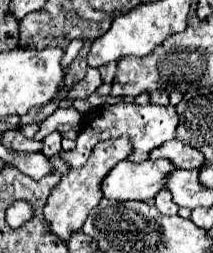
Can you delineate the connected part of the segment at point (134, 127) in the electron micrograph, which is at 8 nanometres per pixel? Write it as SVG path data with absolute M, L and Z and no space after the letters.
M119 102L119 104L113 104L113 106L105 106L105 110L87 120L83 124L83 130L79 132L79 138L77 138L77 146L69 152L61 152L61 158L71 166L71 168L81 168L93 146L101 140L109 140L109 138L117 138L117 136L127 136L131 138L133 142L133 154L131 154L131 162L143 162L149 158L151 150L155 150L157 146L161 146L163 142L167 140L173 140L175 138L175 130L179 126L179 116L175 112L173 106L155 106L155 104L145 104L145 106L139 106L139 104L127 104L127 102Z

